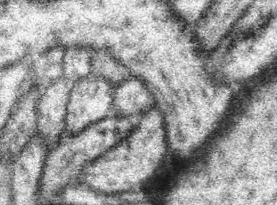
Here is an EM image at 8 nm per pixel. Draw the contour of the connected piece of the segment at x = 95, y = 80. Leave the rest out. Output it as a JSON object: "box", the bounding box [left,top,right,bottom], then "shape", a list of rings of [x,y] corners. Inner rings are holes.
{"box":[65,71,113,135],"shape":[[[95,71],[71,84],[65,131],[77,135],[86,126],[104,120],[113,107],[113,91],[111,83]]]}

